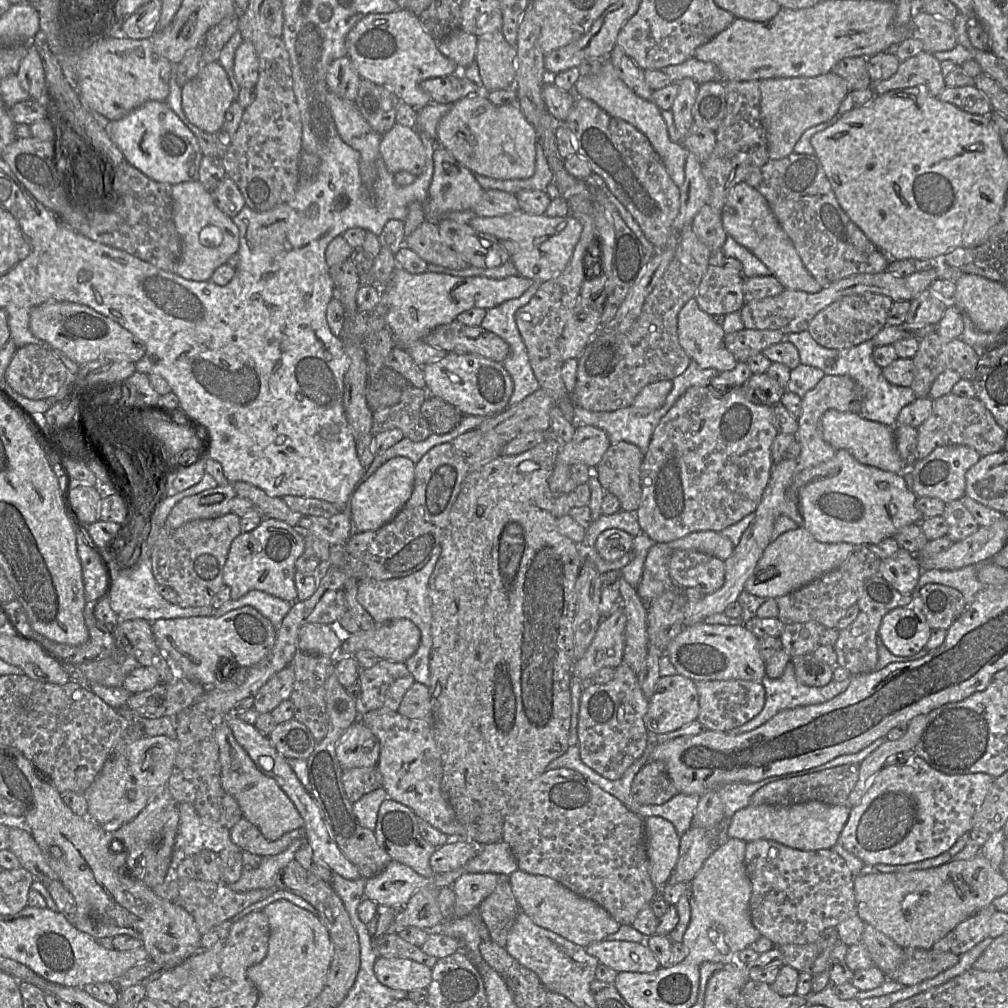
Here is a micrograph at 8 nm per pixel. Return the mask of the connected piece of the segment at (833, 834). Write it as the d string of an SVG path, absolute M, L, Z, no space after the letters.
M818 801L793 805L754 806L750 804L738 810L727 820L727 835L729 839L739 839L747 843L759 839L771 840L805 851L831 849L839 841L851 808Z

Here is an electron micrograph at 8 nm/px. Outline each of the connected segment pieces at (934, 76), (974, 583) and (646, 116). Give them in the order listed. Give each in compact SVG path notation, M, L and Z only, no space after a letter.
M922 51L901 61L897 71L888 79L874 83L876 94L904 88L922 88L932 96L939 96L946 87L941 61L933 53Z
M971 564L956 570L923 570L914 594L926 584L942 584L959 590L965 599L967 607L973 601L975 595L986 587L977 577L979 566L980 564Z
M608 59L602 60L601 70L597 74L580 75L571 92L575 96L592 100L611 116L623 119L643 133L659 155L675 185L680 187L684 183L685 162L689 151L683 144L671 141L660 108L653 101L639 97L629 88L618 76L614 66Z

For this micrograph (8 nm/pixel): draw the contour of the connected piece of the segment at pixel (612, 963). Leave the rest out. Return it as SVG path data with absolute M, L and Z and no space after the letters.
M602 940L585 947L600 964L616 972L652 973L659 962L646 943Z

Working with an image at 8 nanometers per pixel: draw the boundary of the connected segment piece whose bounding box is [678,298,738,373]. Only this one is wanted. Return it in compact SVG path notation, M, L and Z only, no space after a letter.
M691 298L678 314L678 341L686 354L698 363L700 368L715 369L719 373L733 370L737 361L724 345L725 333L713 316L703 312L695 298Z

